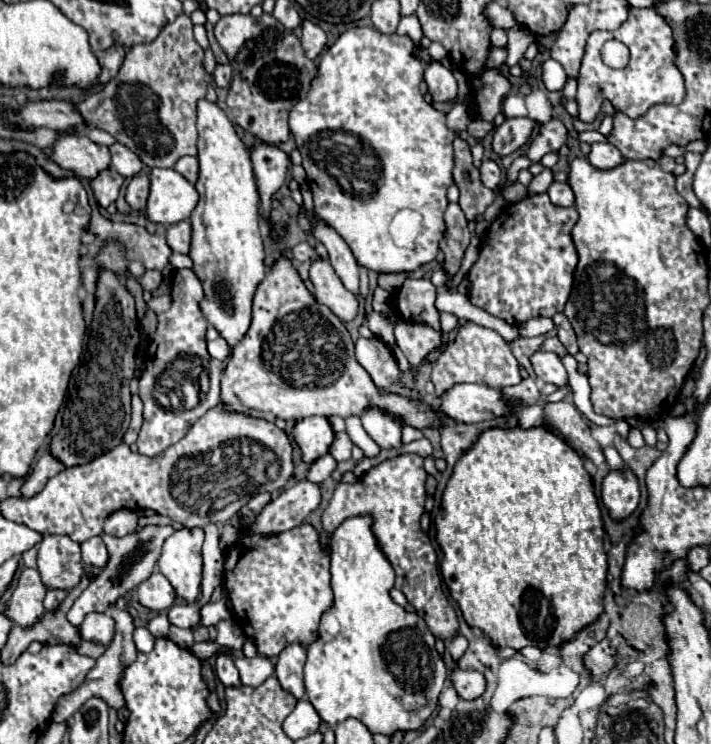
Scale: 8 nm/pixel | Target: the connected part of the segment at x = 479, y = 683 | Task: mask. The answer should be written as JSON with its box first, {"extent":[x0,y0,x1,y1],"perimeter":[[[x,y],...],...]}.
{"extent":[451,670,485,700],"perimeter":[[[453,670],[451,680],[463,700],[475,700],[485,692],[485,676],[477,670]]]}

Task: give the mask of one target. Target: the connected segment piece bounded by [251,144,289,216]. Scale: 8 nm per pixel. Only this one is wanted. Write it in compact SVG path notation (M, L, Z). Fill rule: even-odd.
M261 144L261 146L253 148L251 162L253 162L255 178L259 184L259 194L261 194L261 202L263 202L263 216L267 216L271 210L271 196L285 182L289 156L283 150L279 150L277 146Z

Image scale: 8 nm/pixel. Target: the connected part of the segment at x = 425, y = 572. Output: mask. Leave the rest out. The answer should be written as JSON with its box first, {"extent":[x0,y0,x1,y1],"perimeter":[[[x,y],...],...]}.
{"extent":[323,454,459,640],"perimeter":[[[399,454],[365,472],[355,484],[337,484],[329,508],[323,512],[323,526],[331,534],[339,522],[355,514],[371,514],[375,524],[373,532],[377,542],[395,570],[395,588],[401,590],[415,606],[417,614],[427,622],[429,630],[443,640],[455,636],[459,622],[449,598],[443,594],[443,582],[437,570],[437,554],[429,538],[421,532],[419,520],[425,506],[425,480],[423,458],[419,454]]]}

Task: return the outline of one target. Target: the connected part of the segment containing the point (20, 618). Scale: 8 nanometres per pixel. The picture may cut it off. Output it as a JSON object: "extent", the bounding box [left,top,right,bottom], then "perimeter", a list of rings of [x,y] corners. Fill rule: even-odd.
{"extent":[5,568,47,628],"perimeter":[[[25,568],[21,572],[19,586],[13,592],[13,598],[5,616],[9,616],[13,624],[31,628],[45,614],[45,608],[43,608],[45,592],[47,590],[39,578],[39,572],[33,568]]]}

